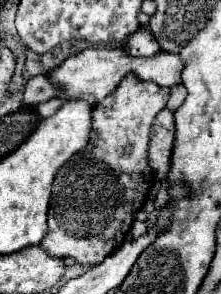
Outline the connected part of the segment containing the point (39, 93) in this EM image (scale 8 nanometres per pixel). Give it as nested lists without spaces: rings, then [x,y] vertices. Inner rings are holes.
[[[35,76],[27,82],[27,88],[25,88],[25,98],[23,98],[23,104],[39,104],[39,102],[45,102],[45,100],[51,100],[51,98],[57,98],[59,94],[59,86],[49,80],[49,76]]]

